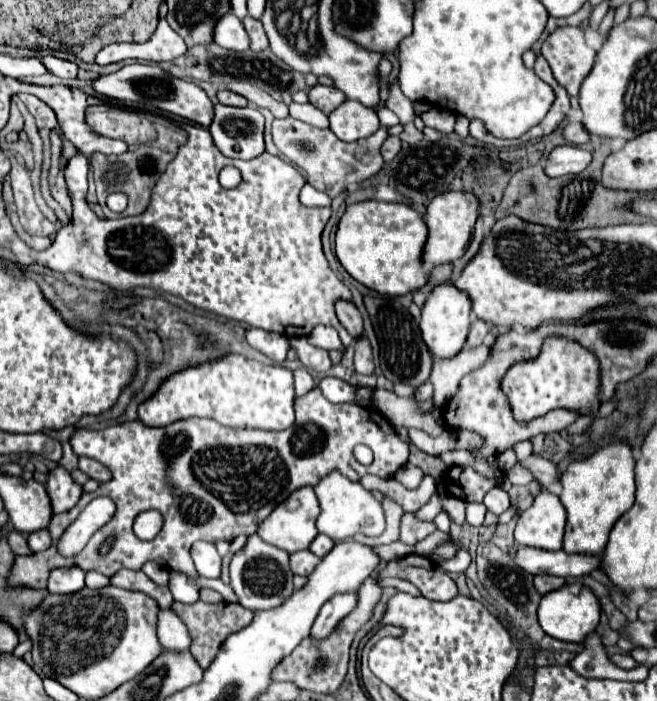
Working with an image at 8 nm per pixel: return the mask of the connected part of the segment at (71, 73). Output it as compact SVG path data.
M45 55L41 57L41 63L45 63L47 71L63 81L73 81L77 77L77 63L71 63L71 61L65 61L65 59L59 59L59 57L53 57L53 55Z

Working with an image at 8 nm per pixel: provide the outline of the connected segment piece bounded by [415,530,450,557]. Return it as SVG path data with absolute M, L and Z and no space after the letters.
M439 530L427 536L422 541L415 545L415 553L421 556L428 557L429 554L441 543L447 542L450 539L450 533L444 533Z

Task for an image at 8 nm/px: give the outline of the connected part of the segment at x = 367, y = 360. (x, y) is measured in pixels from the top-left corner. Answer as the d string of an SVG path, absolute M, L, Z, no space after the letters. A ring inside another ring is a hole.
M361 335L361 339L355 339L355 369L359 373L373 373L371 345L365 335Z

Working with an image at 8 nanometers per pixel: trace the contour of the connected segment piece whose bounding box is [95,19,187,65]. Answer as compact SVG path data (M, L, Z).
M159 21L157 31L145 43L113 43L99 51L95 63L107 65L125 59L147 59L147 61L173 61L187 51L185 41L169 27L169 23Z

